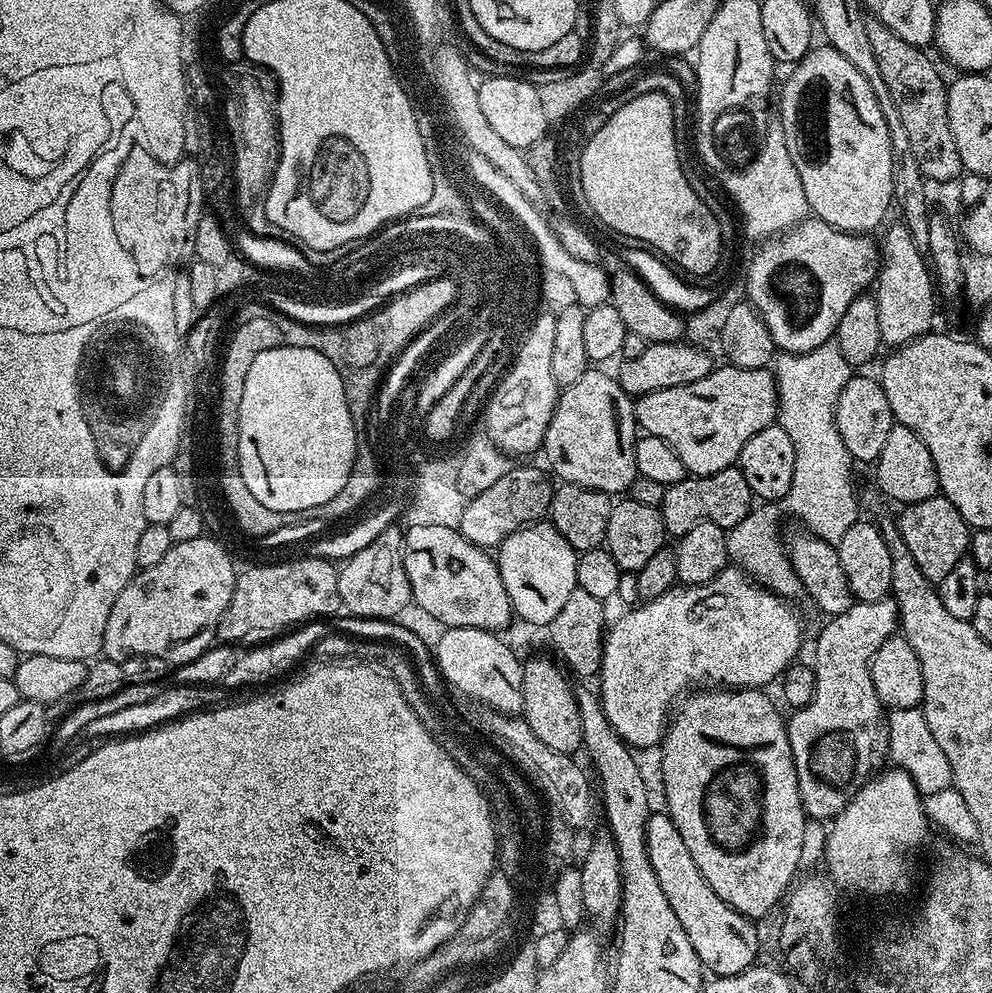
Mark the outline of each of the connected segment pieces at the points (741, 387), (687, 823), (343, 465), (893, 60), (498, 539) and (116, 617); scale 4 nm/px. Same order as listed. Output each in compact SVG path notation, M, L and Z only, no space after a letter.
M731 366L713 367L706 378L698 378L698 382L690 382L686 386L670 386L670 390L658 390L635 401L636 423L649 436L662 438L682 458L685 473L694 476L709 476L733 467L742 454L742 446L758 434L758 430L766 430L766 426L777 423L778 407L776 393L776 377L768 368L733 368Z
M741 688L696 690L685 695L671 713L658 748L664 800L668 803L666 811L678 834L682 834L690 858L694 858L714 894L753 922L760 922L793 887L796 871L802 868L802 834L806 823L788 725L766 693L759 688Z
M282 345L278 349L264 350L264 356L254 357L250 364L246 384L243 387L241 410L238 412L238 462L242 470L242 482L246 482L250 494L254 494L254 498L258 498L258 502L262 502L262 506L275 512L303 514L303 512L310 511L311 508L312 511L318 510L326 502L330 502L330 498L334 498L334 494L338 494L338 490L342 490L342 486L346 486L346 478L350 478L350 470L356 464L358 426L350 414L350 406L346 402L346 390L342 386L342 378L334 366L334 362L330 362L326 356L316 356L316 352L299 352L298 348L298 346Z
M875 18L865 21L870 46L877 59L878 70L889 87L890 98L898 107L899 118L906 134L909 135L910 147L918 168L927 181L955 181L963 171L958 148L954 143L948 116L948 92L946 80L940 76L928 52L914 47L898 38L884 23Z
M512 466L490 490L483 491L478 497L465 503L458 530L480 548L496 550L511 532L517 532L527 524L535 524L541 518L547 517L554 484L549 473L541 468Z
M210 536L173 544L155 566L137 571L106 618L102 652L107 659L153 656L179 666L213 647L218 622L234 594L238 568L232 565L231 554Z

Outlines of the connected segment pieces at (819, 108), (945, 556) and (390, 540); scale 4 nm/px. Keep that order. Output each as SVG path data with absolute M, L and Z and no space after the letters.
M827 46L813 47L789 72L792 73L784 89L778 92L778 127L784 131L786 150L790 150L798 178L802 178L802 190L806 190L809 213L843 232L875 233L875 228L879 229L885 223L883 220L888 207L893 207L894 178L890 130L886 126L886 118L882 118L882 106L878 106L878 98L874 98L874 90L870 90L870 82L866 82L861 72L851 62L846 62L838 50Z
M942 494L931 496L922 502L905 504L899 511L898 523L902 542L906 542L906 550L910 550L914 562L918 562L918 570L922 570L922 574L926 574L926 578L933 582L946 578L946 574L950 574L950 570L954 570L954 566L958 566L958 562L965 559L968 550L970 529L962 514L958 514L958 510L954 510L952 503Z
M393 526L382 532L374 542L359 550L339 565L338 594L343 611L353 612L353 617L392 620L407 604L413 603L410 578L406 578L404 565L404 532Z

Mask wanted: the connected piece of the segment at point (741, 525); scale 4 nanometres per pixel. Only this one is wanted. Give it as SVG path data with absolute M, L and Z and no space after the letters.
M764 502L753 507L751 512L738 522L738 526L727 529L728 559L737 568L743 568L757 584L776 593L781 598L800 596L802 589L798 574L792 568L785 541L780 540L780 507L776 502Z

